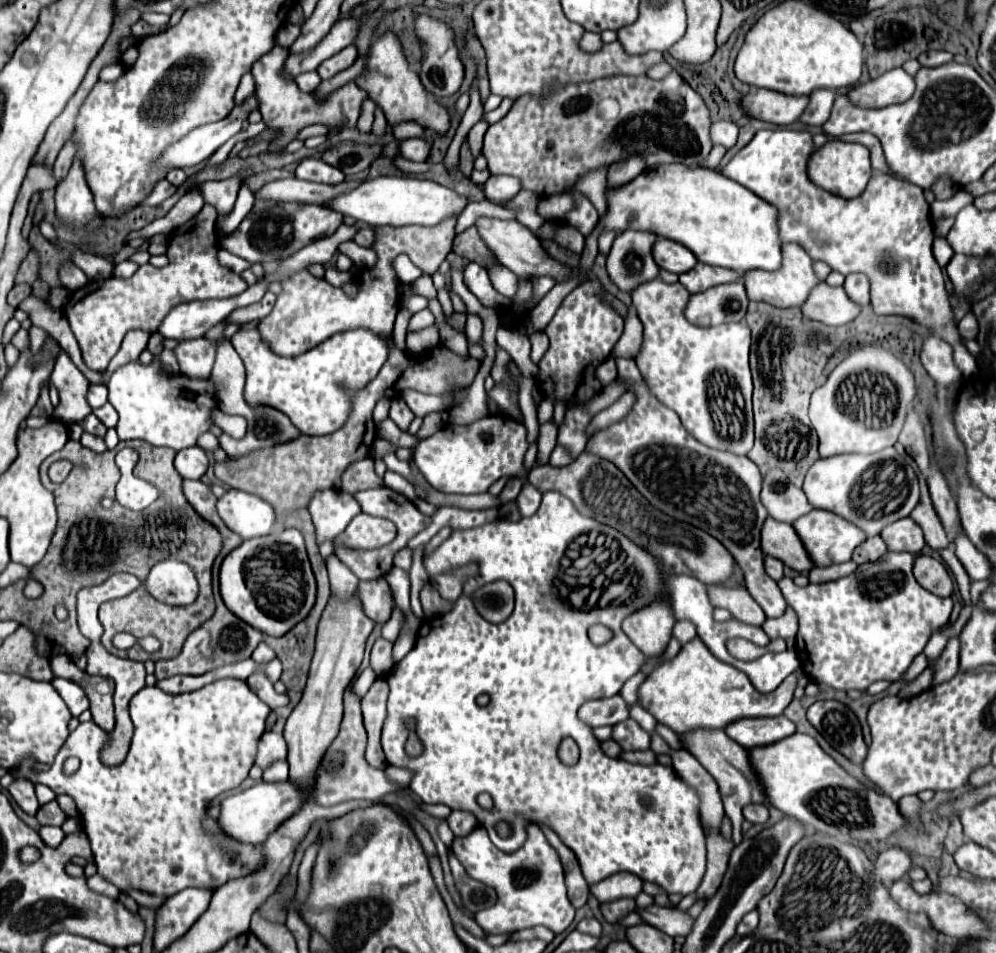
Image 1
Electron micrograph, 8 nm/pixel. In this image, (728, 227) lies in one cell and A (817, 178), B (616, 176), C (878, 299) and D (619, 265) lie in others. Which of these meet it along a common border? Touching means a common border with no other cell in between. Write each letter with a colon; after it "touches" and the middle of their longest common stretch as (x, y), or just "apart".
A: apart
B: touches (629, 181)
C: touches (759, 198)
D: touches (638, 230)

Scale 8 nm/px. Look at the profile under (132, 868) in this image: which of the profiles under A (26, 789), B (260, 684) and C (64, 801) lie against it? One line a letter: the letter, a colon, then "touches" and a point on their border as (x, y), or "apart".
A: touches (28, 779)
B: touches (257, 695)
C: touches (73, 802)

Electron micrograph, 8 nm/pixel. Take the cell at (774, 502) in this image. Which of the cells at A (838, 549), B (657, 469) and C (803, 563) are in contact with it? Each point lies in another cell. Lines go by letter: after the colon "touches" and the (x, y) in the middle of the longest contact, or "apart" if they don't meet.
A: touches (802, 516)
B: touches (759, 497)
C: touches (779, 520)

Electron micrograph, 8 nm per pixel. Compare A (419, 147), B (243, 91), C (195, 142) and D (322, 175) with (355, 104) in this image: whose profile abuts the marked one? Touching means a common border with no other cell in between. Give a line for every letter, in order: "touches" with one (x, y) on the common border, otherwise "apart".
A: apart
B: touches (254, 80)
C: touches (258, 99)
D: apart

